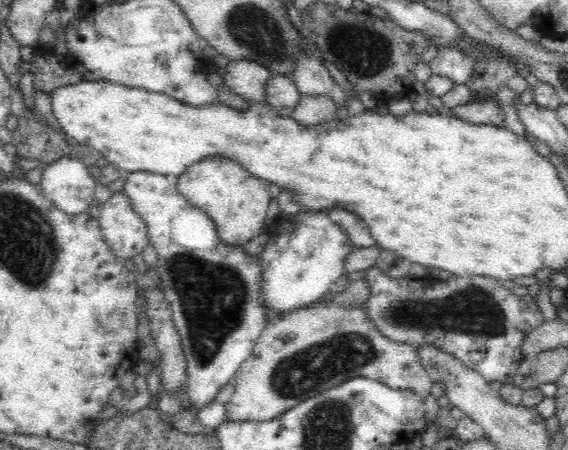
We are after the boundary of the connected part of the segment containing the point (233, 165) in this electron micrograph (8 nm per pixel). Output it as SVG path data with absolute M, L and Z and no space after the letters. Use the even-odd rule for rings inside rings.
M211 156L185 169L176 178L176 188L191 204L205 211L216 223L219 238L230 246L242 246L259 234L264 225L267 206L271 200L266 183L250 175L239 162L227 156Z

